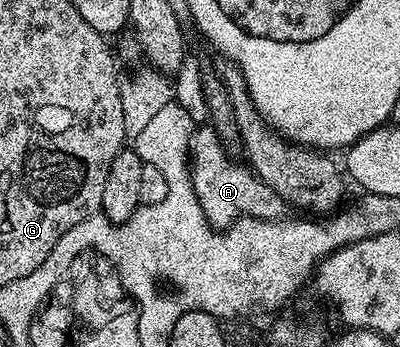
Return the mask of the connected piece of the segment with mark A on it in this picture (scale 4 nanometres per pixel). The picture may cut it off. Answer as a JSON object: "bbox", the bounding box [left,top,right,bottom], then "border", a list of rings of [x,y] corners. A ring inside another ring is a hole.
{"bbox":[190,125,286,229],"border":[[[200,125],[192,132],[190,148],[190,170],[194,193],[202,205],[202,213],[208,218],[211,227],[227,229],[237,219],[279,219],[285,214],[286,204],[270,185],[258,178],[251,167],[239,158],[231,159],[229,149],[219,133],[211,125]]]}

